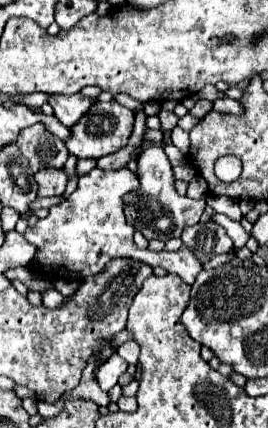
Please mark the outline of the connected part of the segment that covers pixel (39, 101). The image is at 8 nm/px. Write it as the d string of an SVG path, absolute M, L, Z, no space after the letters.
M35 92L32 94L28 94L20 100L20 104L25 104L27 106L41 106L44 103L48 102L50 98L50 94L43 93L43 92Z

